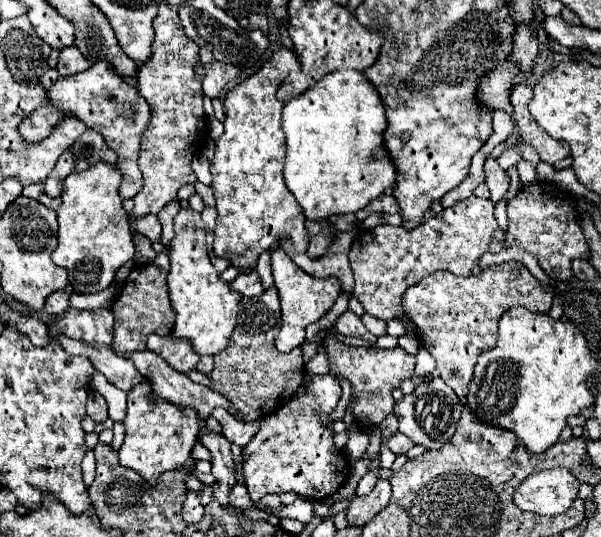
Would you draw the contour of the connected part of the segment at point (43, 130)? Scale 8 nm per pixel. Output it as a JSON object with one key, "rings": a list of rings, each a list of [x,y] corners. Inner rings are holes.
{"rings":[[[100,60],[76,76],[58,78],[54,86],[48,90],[46,100],[48,104],[42,104],[38,110],[32,112],[32,116],[20,122],[18,132],[22,140],[26,140],[28,144],[38,144],[44,138],[48,138],[48,134],[52,134],[52,130],[64,116],[76,116],[88,128],[100,132],[106,144],[110,146],[110,150],[118,154],[116,166],[122,170],[122,184],[118,190],[120,198],[122,200],[134,198],[142,188],[142,174],[138,168],[138,158],[142,130],[148,126],[148,120],[150,120],[148,102],[140,96],[140,92],[132,84],[118,78],[112,72],[108,62]]]}

